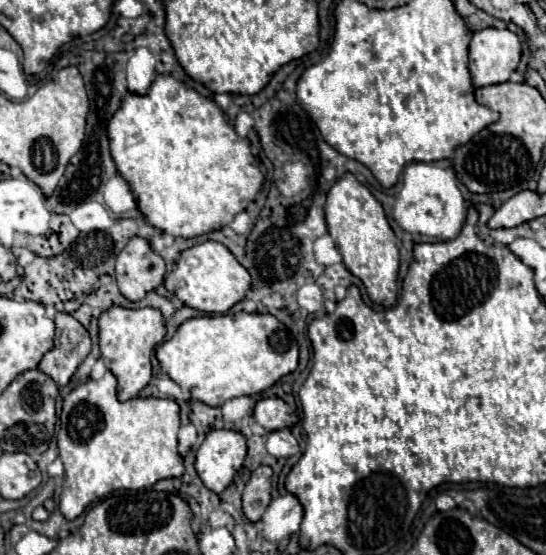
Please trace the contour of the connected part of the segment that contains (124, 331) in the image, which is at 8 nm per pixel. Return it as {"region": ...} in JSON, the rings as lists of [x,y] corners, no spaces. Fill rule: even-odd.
{"region":[[[110,307],[98,319],[98,337],[100,337],[100,355],[116,379],[118,379],[118,399],[128,401],[134,399],[150,381],[152,365],[150,355],[154,347],[164,339],[166,327],[164,319],[158,309],[144,307],[144,309],[124,309],[124,307]]]}

